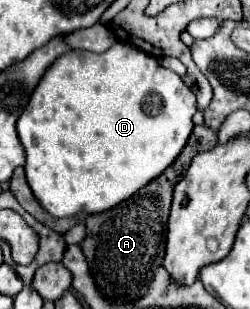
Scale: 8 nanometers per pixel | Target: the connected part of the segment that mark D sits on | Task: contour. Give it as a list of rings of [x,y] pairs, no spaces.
[[[116,42],[114,46],[110,46],[106,52],[102,54],[94,54],[94,52],[81,52],[80,50],[70,50],[68,54],[62,54],[60,58],[56,58],[56,62],[52,62],[52,66],[48,66],[48,70],[44,72],[44,78],[38,82],[36,90],[30,96],[30,102],[26,104],[24,112],[20,114],[16,128],[18,128],[18,136],[20,142],[26,150],[26,180],[34,192],[34,196],[38,198],[38,202],[44,206],[46,212],[50,212],[56,218],[64,218],[64,216],[72,216],[76,212],[86,212],[86,214],[94,214],[94,212],[104,212],[112,206],[116,206],[118,202],[130,198],[134,192],[138,192],[142,186],[146,186],[150,180],[154,180],[156,176],[160,176],[174,160],[176,156],[182,152],[194,122],[192,116],[196,114],[198,106],[196,106],[196,96],[192,94],[192,90],[182,82],[182,78],[160,66],[156,58],[148,56],[146,52],[124,44],[124,42]]]

